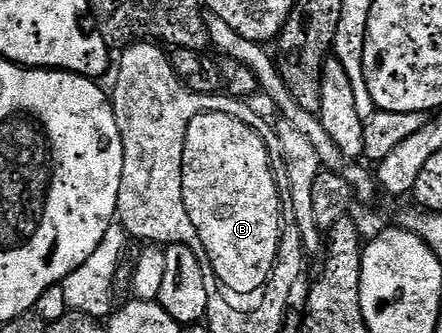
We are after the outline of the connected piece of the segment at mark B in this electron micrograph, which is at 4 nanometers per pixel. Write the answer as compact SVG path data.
M226 113L199 114L198 117L194 117L194 120L188 123L186 141L183 147L182 167L182 195L183 204L186 205L186 213L189 214L194 229L198 231L199 240L202 241L207 257L211 261L211 267L214 269L217 279L222 281L225 292L232 294L233 291L236 295L252 295L255 291L263 292L267 288L268 279L272 275L272 266L276 264L276 254L280 248L282 220L280 218L280 194L276 188L276 178L272 175L270 169L268 147L262 141L262 137L258 137L258 133L254 133L254 129L250 129L250 125L238 121L232 115Z

